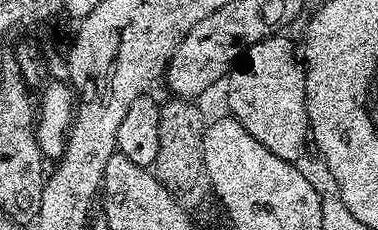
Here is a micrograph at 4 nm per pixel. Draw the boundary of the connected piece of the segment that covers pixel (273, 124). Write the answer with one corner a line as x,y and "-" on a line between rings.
276,33
251,45
240,62
230,70
227,76
228,114
237,119
239,125
243,125
243,129
247,129
247,133
263,145
263,149
271,149
271,153
283,161
296,163
301,155
306,154
311,143
305,69
298,48
296,51
292,41
284,39
283,35

